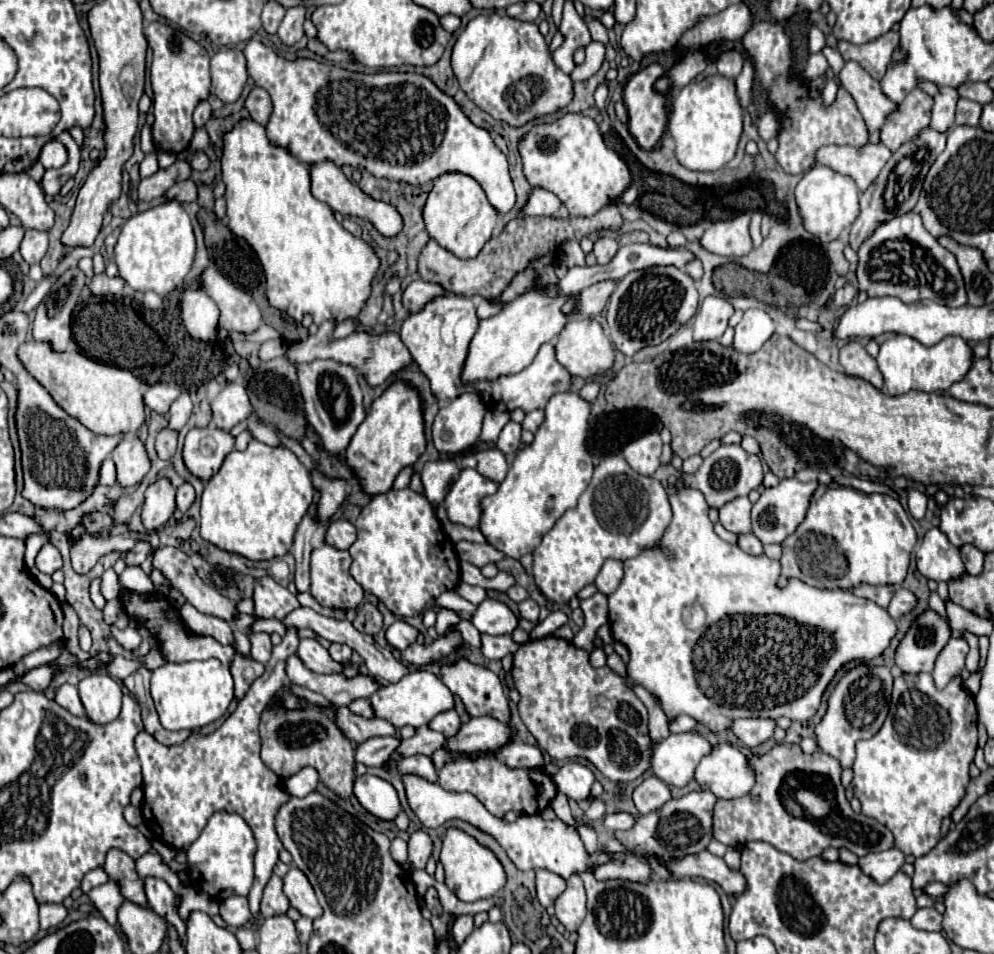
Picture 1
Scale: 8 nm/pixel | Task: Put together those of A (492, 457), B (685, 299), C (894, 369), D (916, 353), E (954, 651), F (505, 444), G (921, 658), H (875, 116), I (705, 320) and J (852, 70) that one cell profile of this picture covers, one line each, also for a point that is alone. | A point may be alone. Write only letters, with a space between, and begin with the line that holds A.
A
B
C D
E
F
G
H J
I

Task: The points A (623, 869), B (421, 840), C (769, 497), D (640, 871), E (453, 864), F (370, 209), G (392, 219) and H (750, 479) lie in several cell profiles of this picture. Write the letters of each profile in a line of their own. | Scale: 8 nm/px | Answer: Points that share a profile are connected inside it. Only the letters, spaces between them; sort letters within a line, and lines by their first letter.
A D
B
C
E
F G
H

